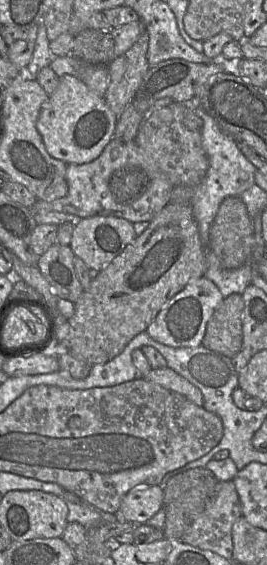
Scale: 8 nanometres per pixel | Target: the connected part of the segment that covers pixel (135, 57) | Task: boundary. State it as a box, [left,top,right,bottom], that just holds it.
[104,30,150,117]

